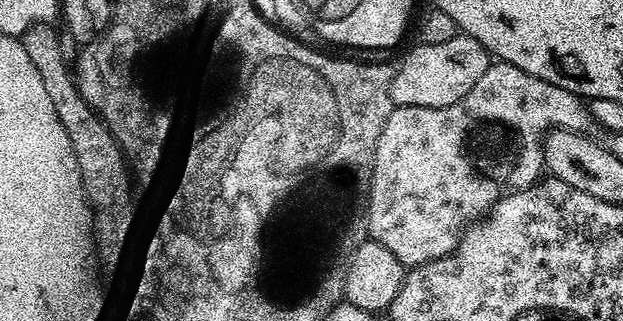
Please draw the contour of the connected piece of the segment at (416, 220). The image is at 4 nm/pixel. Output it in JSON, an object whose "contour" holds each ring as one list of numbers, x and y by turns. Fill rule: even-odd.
{"contour":[[503,62,489,63,486,74,482,74,482,78,478,78,474,90,470,90,470,94,466,94,466,98,454,102,454,106,446,106,445,108,431,108,430,106,393,107,376,147,376,169,373,171,372,189,368,195,368,230,371,239,377,240,382,246,386,246,386,250,390,250,406,266,429,264,432,260,440,260,443,256,452,255,469,227,487,216,492,207,503,196,508,196,511,192,519,192,521,188,529,188,531,184,537,183,545,175,544,138,551,129,570,128,576,130,584,126,580,124,589,122,589,120,589,109,581,97,575,96,573,92,562,86,554,86,542,78,534,78,534,74,526,74,526,70,518,70,518,66,510,66]]}

